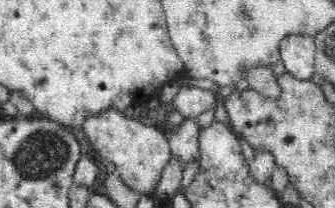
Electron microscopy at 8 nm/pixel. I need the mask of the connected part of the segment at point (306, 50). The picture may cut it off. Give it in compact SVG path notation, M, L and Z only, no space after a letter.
M285 36L279 44L279 58L286 71L298 80L310 80L316 73L315 52L315 39L310 36Z

